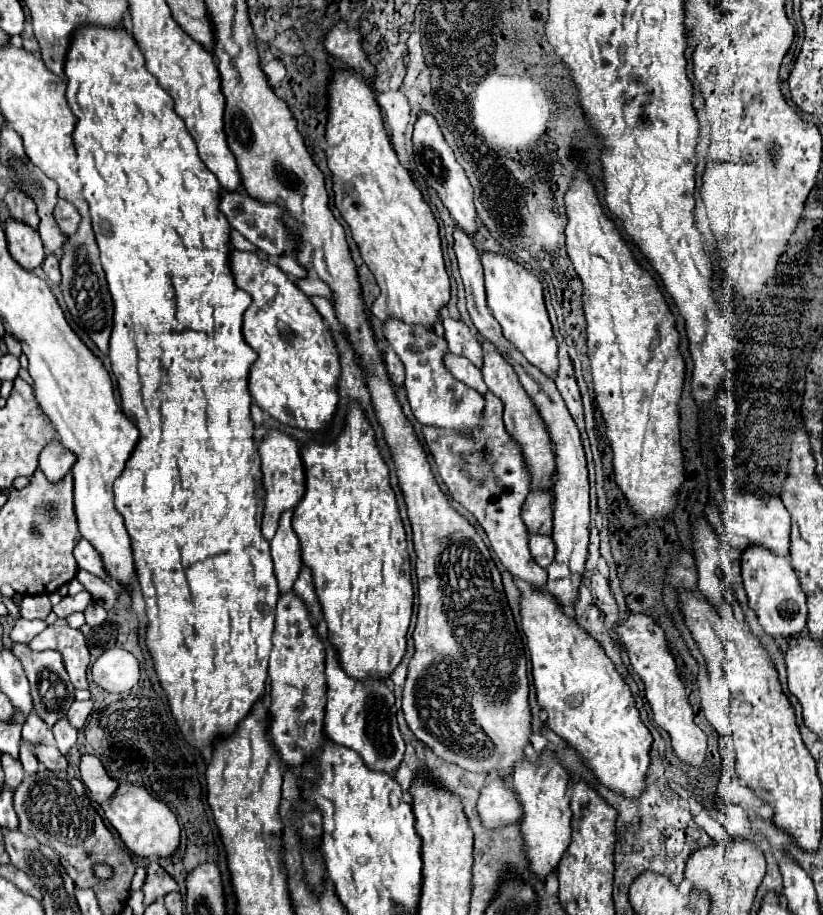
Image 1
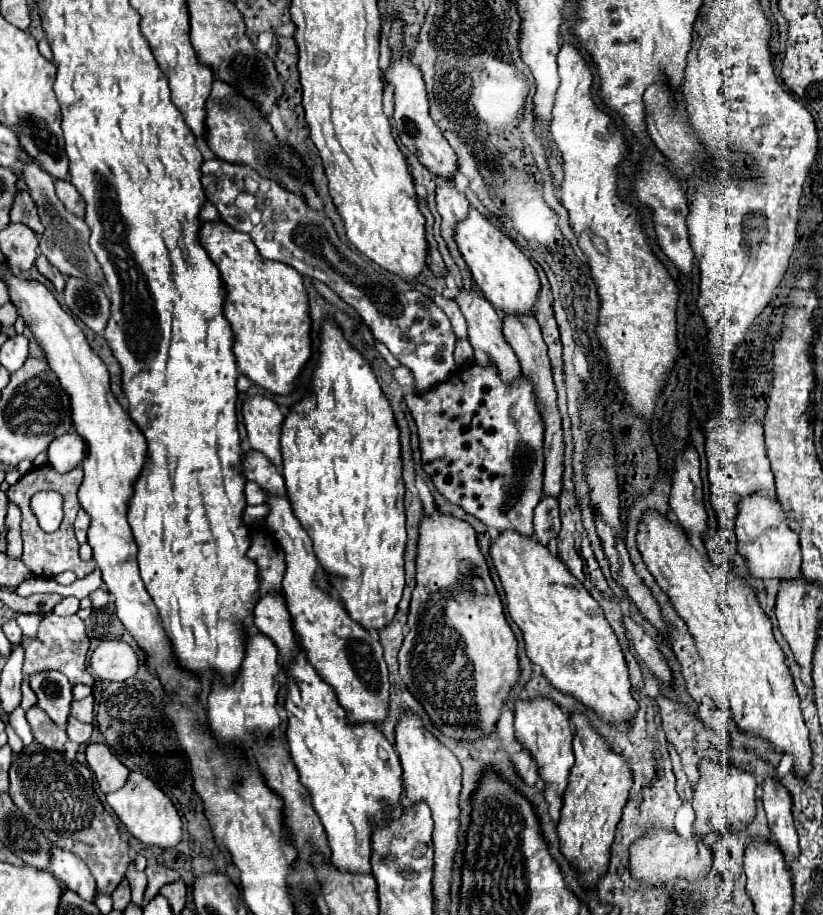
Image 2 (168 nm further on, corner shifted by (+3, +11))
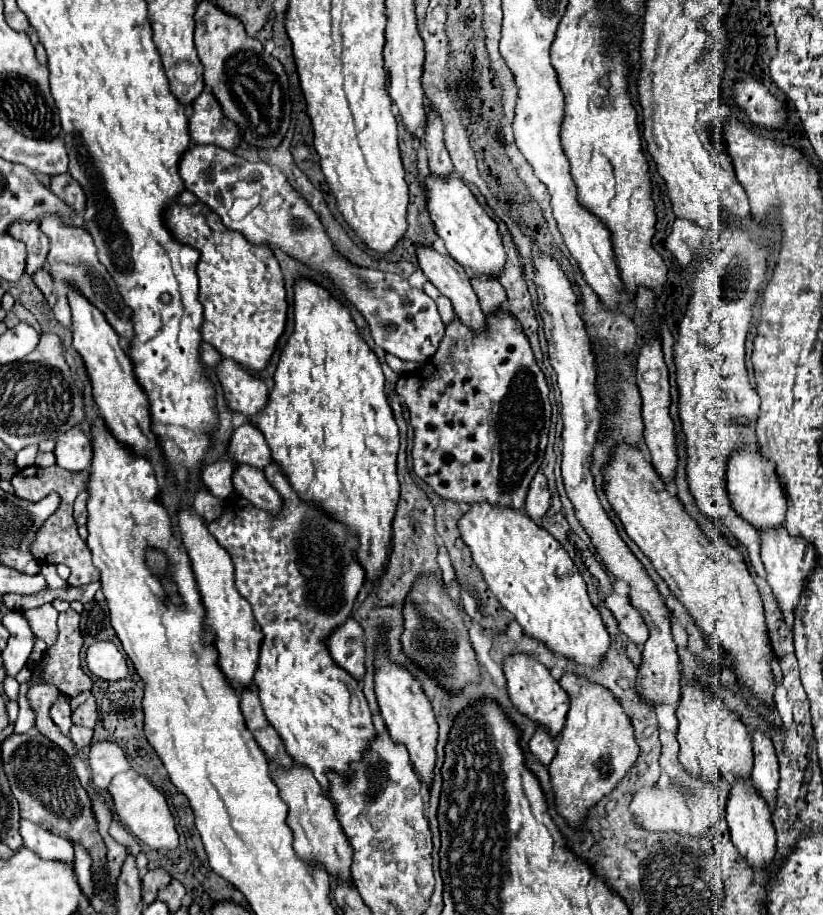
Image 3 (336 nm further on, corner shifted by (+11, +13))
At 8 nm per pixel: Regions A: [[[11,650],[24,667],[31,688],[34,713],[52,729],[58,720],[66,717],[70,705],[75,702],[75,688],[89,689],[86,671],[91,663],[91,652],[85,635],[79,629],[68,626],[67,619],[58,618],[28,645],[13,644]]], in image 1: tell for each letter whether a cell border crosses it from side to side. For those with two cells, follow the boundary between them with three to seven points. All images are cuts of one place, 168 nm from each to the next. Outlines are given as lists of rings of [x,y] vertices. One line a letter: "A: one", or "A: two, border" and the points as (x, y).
A: two, border (26, 645), (36, 651), (46, 649), (57, 651), (60, 654), (63, 668), (75, 687)

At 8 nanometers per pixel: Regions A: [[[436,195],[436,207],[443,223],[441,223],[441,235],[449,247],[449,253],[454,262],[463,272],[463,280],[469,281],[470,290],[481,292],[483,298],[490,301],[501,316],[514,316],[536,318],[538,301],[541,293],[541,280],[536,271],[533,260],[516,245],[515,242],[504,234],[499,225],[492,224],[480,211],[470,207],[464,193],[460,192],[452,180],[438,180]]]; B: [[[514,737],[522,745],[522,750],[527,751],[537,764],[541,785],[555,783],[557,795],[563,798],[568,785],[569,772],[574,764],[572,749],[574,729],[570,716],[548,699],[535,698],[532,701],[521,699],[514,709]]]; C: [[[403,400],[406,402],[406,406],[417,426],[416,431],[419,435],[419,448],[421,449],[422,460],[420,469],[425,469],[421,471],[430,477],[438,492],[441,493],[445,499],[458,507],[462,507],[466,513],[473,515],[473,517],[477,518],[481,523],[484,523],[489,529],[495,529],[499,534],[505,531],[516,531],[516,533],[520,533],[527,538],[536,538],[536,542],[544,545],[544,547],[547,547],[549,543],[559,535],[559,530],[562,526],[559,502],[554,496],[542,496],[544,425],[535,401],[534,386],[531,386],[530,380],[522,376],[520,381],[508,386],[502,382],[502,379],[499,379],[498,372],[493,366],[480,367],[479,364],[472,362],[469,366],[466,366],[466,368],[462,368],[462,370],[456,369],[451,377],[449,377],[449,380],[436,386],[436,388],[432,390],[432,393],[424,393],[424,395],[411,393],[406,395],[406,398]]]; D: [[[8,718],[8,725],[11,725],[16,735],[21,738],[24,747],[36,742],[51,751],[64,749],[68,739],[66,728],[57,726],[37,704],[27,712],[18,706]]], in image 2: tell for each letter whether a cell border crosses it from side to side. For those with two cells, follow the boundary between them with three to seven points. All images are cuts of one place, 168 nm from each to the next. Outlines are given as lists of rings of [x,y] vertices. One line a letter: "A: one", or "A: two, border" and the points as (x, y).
A: two, border (470, 207), (466, 217), (454, 229), (454, 236), (458, 251), (480, 291)
B: one
C: two, border (542, 496), (533, 510), (533, 536)
D: two, border (26, 712), (25, 718), (34, 741)

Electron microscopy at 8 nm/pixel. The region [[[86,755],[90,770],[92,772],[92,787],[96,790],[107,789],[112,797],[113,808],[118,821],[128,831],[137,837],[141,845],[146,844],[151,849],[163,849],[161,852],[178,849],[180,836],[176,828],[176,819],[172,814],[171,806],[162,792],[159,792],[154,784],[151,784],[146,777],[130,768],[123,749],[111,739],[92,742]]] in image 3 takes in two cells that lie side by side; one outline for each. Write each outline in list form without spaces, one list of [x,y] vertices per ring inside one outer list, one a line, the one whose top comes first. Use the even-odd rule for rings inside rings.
[[[111,739],[92,742],[86,755],[92,772],[92,787],[96,790],[109,788],[115,775],[130,770],[129,760],[119,744]]]
[[[130,768],[130,770],[115,775],[109,784],[108,791],[112,797],[118,821],[140,840],[141,845],[146,847],[145,843],[147,843],[151,849],[163,849],[161,852],[178,849],[182,842],[180,842],[178,829],[175,825],[176,819],[172,814],[173,809],[164,794],[159,792],[146,777]]]

